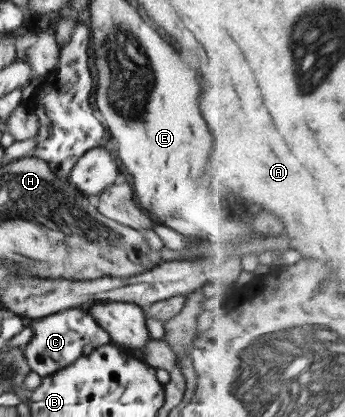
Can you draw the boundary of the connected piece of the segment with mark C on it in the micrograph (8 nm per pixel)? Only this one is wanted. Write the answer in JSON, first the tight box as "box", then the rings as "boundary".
{"box":[23,307,110,378],"boundary":[[[81,307],[61,310],[58,313],[36,318],[29,322],[32,330],[31,339],[23,347],[23,356],[33,373],[41,378],[49,376],[66,365],[72,364],[79,356],[81,349],[90,343],[92,347],[110,343],[110,337]]]}

